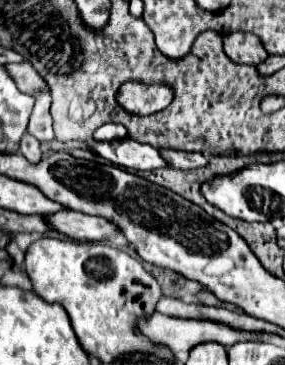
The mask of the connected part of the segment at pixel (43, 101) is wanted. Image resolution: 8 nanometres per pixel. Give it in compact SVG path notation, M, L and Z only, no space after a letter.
M45 92L37 98L35 108L33 108L33 116L29 120L29 132L45 142L45 140L53 140L53 128L51 128L51 114L49 114L49 104L51 104L51 96Z

